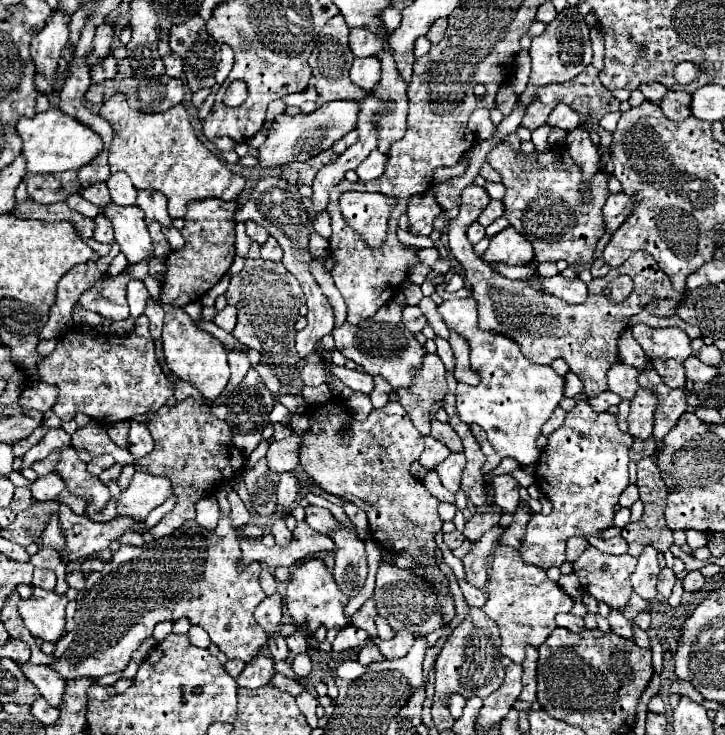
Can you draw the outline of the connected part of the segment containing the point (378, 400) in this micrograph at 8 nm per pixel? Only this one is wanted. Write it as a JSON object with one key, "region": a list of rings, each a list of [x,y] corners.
{"region":[[[376,375],[374,383],[376,385],[374,385],[374,391],[370,393],[370,399],[372,399],[372,405],[378,409],[378,407],[384,407],[390,401],[392,387],[388,387],[388,381],[382,375]]]}

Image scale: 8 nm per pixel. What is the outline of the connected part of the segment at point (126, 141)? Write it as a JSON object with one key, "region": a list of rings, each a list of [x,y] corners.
{"region":[[[114,93],[102,107],[104,117],[114,131],[110,145],[110,171],[126,173],[136,189],[158,191],[168,199],[168,213],[172,219],[186,215],[186,203],[198,199],[236,199],[246,179],[226,169],[222,159],[216,159],[194,135],[184,105],[176,105],[166,113],[142,113],[128,107],[122,93]]]}

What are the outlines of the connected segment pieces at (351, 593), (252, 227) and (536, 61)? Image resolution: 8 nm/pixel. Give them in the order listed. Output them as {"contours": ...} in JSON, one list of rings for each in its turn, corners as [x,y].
{"contours":[[[[340,525],[340,529],[330,537],[336,543],[336,549],[334,549],[336,565],[334,565],[332,577],[336,579],[336,585],[340,585],[340,591],[344,591],[348,599],[352,599],[360,593],[368,573],[364,541],[354,537],[344,525]]],[[[246,221],[244,225],[246,225],[246,233],[248,233],[248,237],[250,237],[252,241],[258,241],[260,245],[266,243],[266,239],[270,237],[268,231],[266,231],[264,227],[260,227],[258,223],[254,223],[254,221]]],[[[566,7],[556,15],[552,23],[546,25],[546,31],[532,39],[530,45],[530,57],[532,57],[532,73],[530,83],[526,91],[518,97],[522,103],[530,105],[534,91],[548,83],[564,83],[574,79],[586,65],[590,65],[592,59],[592,47],[590,47],[590,29],[584,21],[584,15],[576,7]]]]}

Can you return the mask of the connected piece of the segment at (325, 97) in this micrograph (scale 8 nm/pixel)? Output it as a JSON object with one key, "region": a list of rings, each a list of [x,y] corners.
{"region":[[[336,15],[334,19],[330,19],[324,29],[320,31],[320,35],[324,37],[322,43],[318,43],[318,49],[312,51],[308,63],[312,67],[312,75],[316,77],[316,91],[318,91],[318,101],[316,101],[316,107],[320,109],[324,103],[330,103],[330,101],[338,101],[338,99],[352,99],[352,101],[364,101],[364,93],[360,87],[356,87],[350,77],[348,77],[348,71],[350,71],[350,65],[354,61],[354,55],[348,47],[348,33],[350,33],[350,27],[344,23],[342,15]]]}

